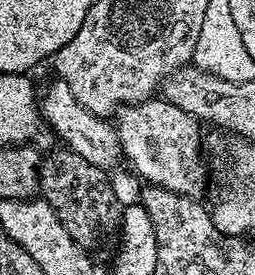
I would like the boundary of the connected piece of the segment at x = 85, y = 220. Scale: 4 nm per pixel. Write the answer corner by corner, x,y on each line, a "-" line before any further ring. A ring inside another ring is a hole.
68,148
42,159
39,164
39,191
42,201
57,212
57,220
65,224
65,232
82,250
94,252
111,237
120,233
121,210
115,207
115,190
111,187
108,171
97,168
84,157
75,155

